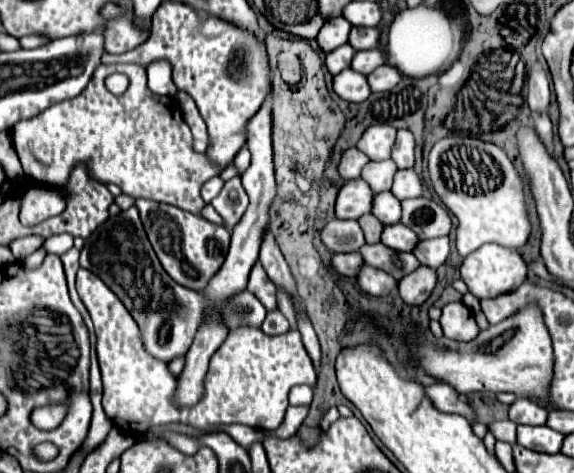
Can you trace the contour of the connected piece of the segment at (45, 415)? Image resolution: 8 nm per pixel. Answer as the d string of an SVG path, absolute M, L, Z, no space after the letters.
M48 405L48 407L40 407L32 413L32 423L38 425L40 429L54 429L62 423L66 415L66 405Z

